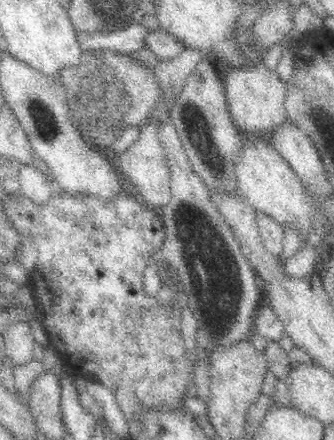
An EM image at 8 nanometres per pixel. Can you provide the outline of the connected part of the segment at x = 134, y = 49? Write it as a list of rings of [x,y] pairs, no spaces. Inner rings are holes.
[[[139,23],[127,26],[122,30],[97,32],[89,36],[81,35],[77,37],[77,40],[85,54],[109,49],[127,56],[140,56],[146,47],[145,38],[149,32],[149,28]]]

